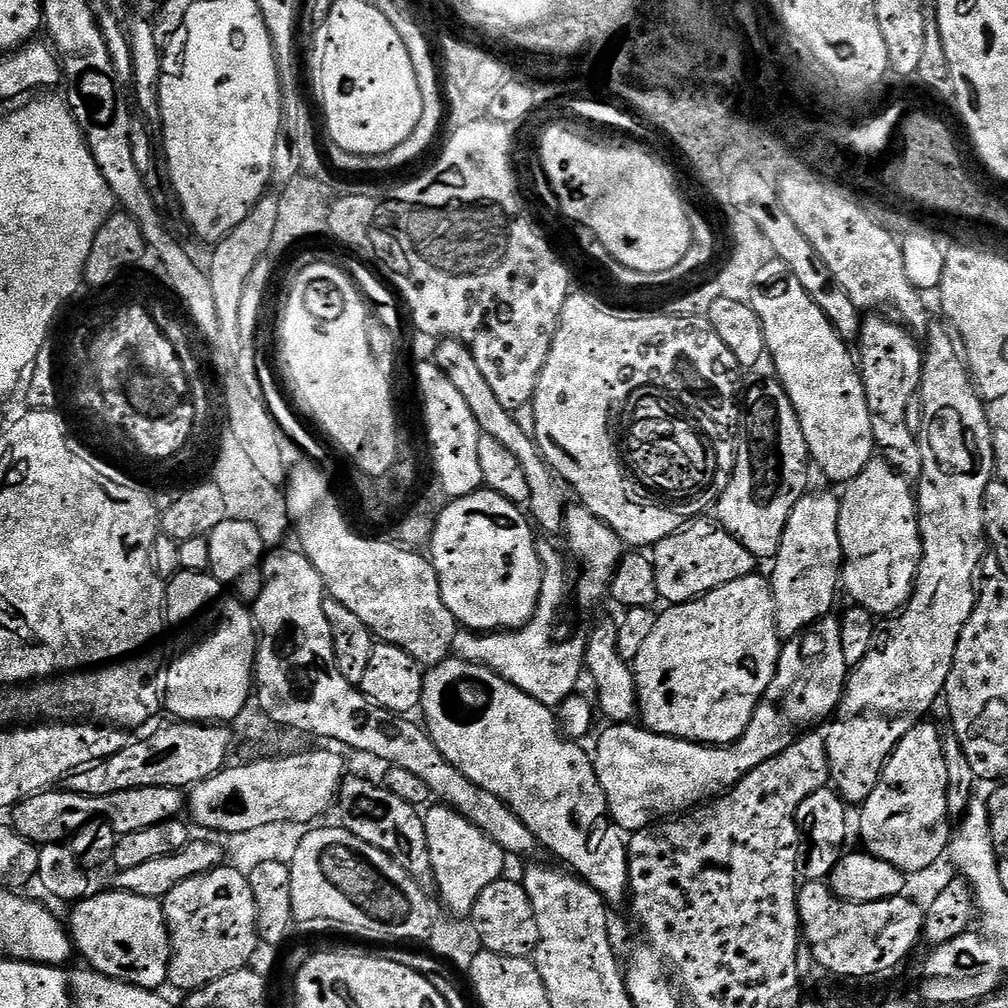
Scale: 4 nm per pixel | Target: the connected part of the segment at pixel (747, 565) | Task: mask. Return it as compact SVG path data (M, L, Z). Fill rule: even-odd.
M708 518L697 519L674 535L664 536L651 549L650 559L658 582L658 594L660 600L669 605L699 600L710 590L726 586L726 582L738 582L738 578L746 578L757 571L758 558L750 554L738 538L721 528L719 523L704 519Z

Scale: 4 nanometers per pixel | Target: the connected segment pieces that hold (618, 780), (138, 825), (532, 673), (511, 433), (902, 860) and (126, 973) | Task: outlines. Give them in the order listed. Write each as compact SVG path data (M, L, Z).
M829 614L791 637L781 647L780 661L774 678L760 700L760 705L754 710L750 726L746 726L742 738L736 740L734 744L727 746L694 744L690 740L678 740L675 736L660 736L657 732L649 732L647 728L637 726L635 723L609 723L608 729L596 740L594 763L598 782L606 794L611 823L617 829L631 834L637 832L639 828L647 828L665 818L679 817L711 801L725 790L733 788L743 776L750 774L750 770L782 754L782 750L789 748L806 730L819 725L816 724L819 720L827 721L835 713L840 699L844 697L844 686L849 675L848 663L842 655L840 616Z
M166 786L122 790L109 796L83 796L67 790L45 790L35 796L27 796L11 809L10 823L14 831L22 834L22 838L43 846L67 841L91 820L107 820L120 836L125 836L134 830L146 830L146 826L158 826L167 820L177 819L185 808L185 793L181 789Z
M517 628L514 632L477 634L467 630L457 631L452 651L461 660L484 664L503 680L509 680L518 690L530 694L538 702L559 706L577 691L576 683L586 665L580 652L576 656L544 656L544 636L536 636L536 628Z
M445 337L441 339L432 356L433 363L446 374L450 382L457 387L458 392L465 399L466 404L470 407L471 414L474 415L475 421L483 435L497 438L510 454L518 458L519 465L525 471L526 482L530 487L530 498L527 502L527 509L531 519L535 525L539 526L546 532L559 533L563 529L564 514L566 511L566 503L562 498L562 494L558 485L553 469L545 462L540 454L540 449L535 444L533 437L523 433L519 429L518 424L514 422L512 413L505 410L501 402L494 395L494 390L487 385L486 378L478 367L478 362L474 361L474 356L469 348L460 340Z
M917 722L898 742L880 776L874 794L859 809L863 847L872 856L909 874L925 870L949 851L946 806L946 758L942 758L941 729Z
M111 891L89 895L73 907L76 909L72 924L70 920L70 935L75 951L84 955L83 963L93 972L139 988L163 989L168 984L168 959L172 956L163 903L138 894Z

